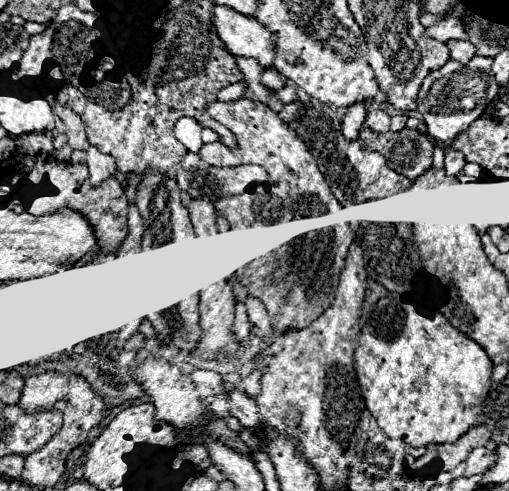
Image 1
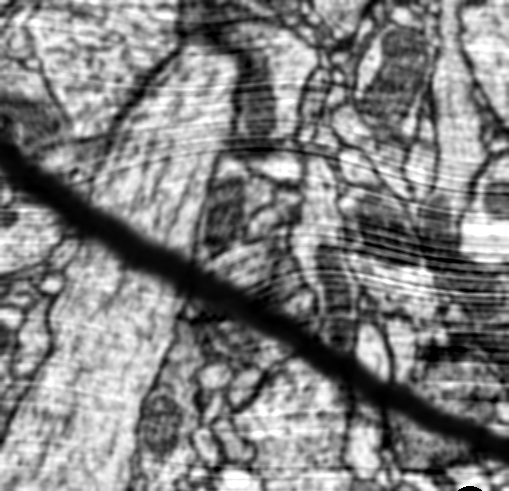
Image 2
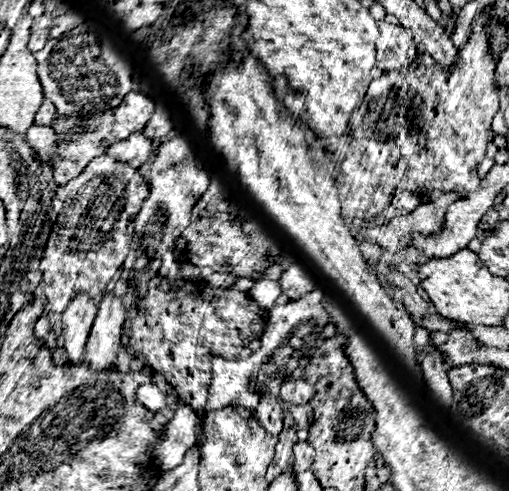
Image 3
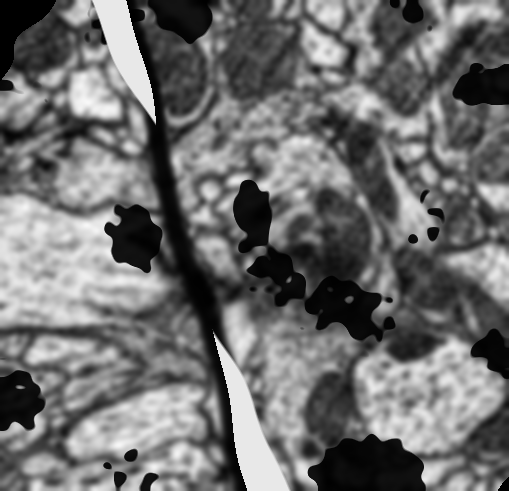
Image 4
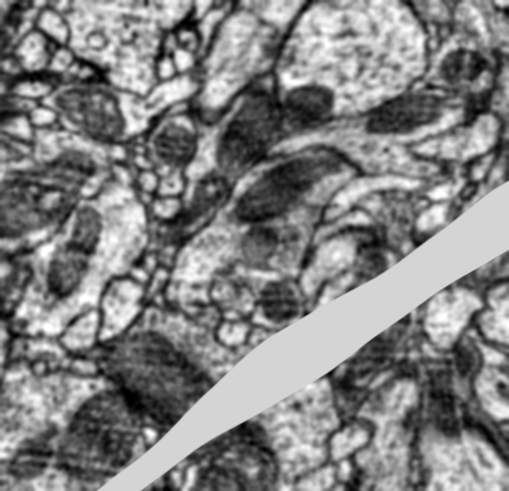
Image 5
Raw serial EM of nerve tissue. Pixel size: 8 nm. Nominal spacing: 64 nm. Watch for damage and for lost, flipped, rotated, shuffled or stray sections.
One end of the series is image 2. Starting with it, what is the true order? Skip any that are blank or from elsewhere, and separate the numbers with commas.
2, 3, 4, 1, 5

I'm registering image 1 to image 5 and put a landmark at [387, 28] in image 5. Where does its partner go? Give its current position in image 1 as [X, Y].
[439, 415]

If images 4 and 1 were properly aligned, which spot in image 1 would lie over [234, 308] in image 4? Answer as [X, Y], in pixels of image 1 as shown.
[214, 322]

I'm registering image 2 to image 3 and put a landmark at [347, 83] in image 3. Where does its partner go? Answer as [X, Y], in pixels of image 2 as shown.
[72, 76]

